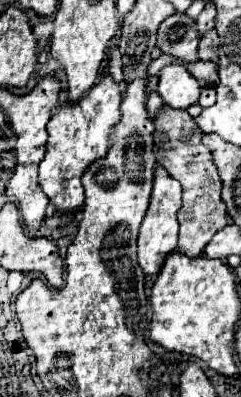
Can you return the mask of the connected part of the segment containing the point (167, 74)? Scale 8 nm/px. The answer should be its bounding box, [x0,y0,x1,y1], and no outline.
[158,64,200,108]

